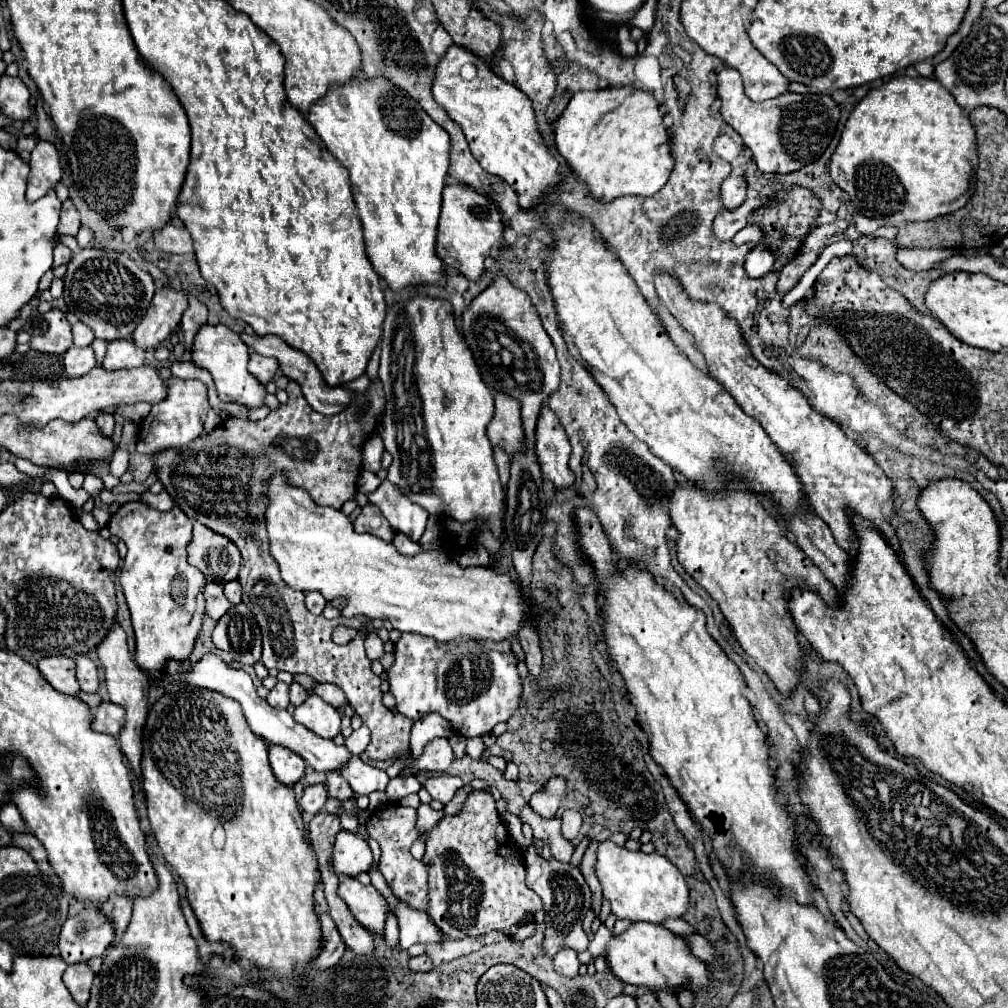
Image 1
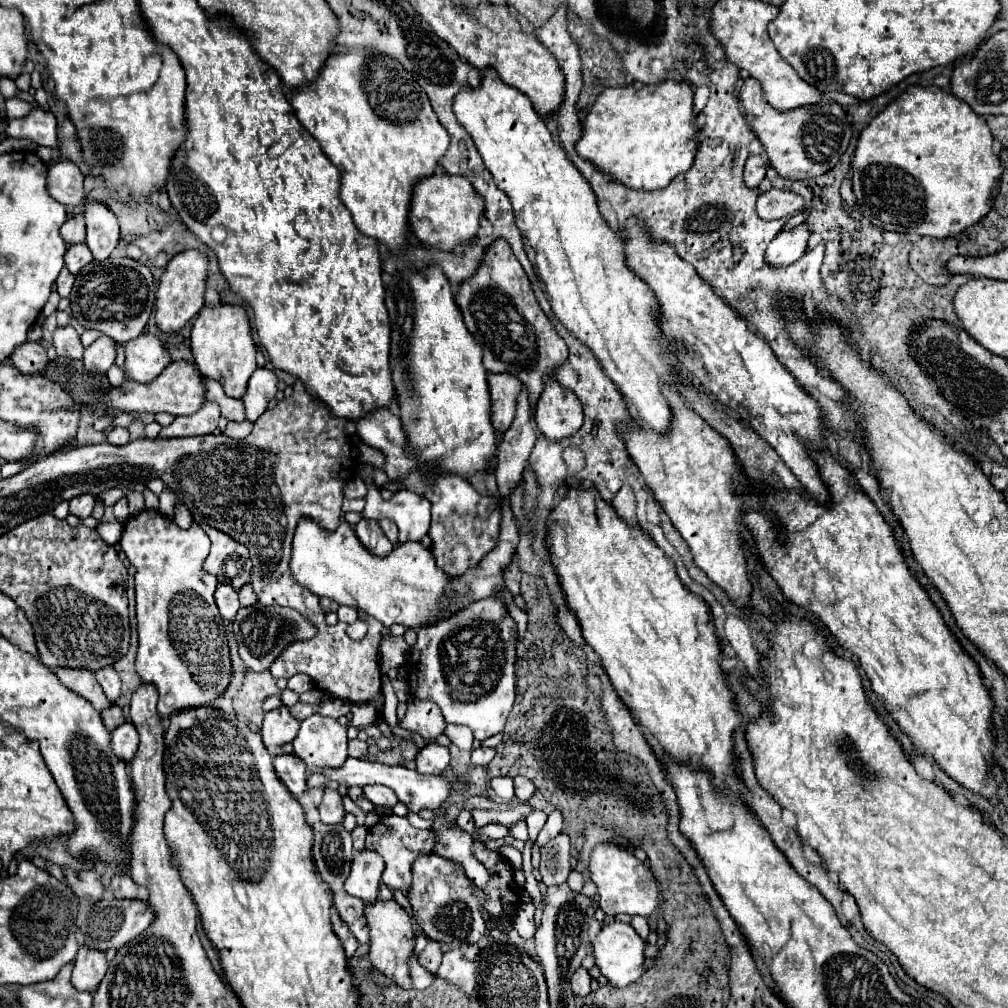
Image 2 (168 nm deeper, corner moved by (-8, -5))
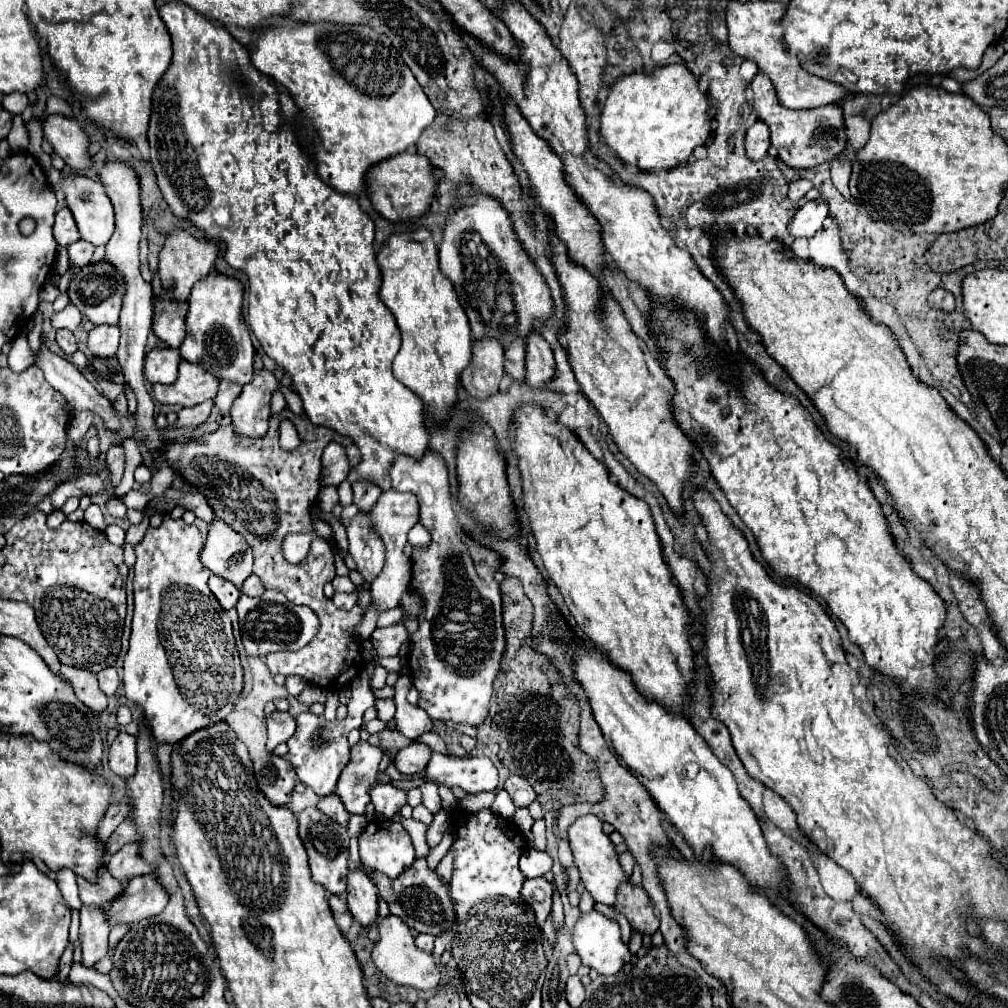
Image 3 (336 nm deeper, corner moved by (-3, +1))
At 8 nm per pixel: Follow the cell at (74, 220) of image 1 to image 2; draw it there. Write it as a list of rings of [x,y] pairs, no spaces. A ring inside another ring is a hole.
[[[74,214],[70,216],[62,230],[60,230],[64,242],[68,244],[74,244],[74,242],[84,242],[86,240],[86,228],[84,228],[84,214]]]

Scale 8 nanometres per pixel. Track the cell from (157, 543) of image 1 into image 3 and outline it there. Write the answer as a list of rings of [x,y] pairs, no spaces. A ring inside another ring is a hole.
[[[169,514],[163,516],[159,528],[149,528],[143,542],[135,546],[133,632],[123,664],[123,686],[127,700],[143,710],[157,744],[177,744],[197,730],[227,720],[235,698],[239,698],[243,690],[243,668],[231,630],[231,618],[207,586],[211,572],[201,564],[201,552],[203,536],[199,528],[185,524],[181,518],[175,520]]]

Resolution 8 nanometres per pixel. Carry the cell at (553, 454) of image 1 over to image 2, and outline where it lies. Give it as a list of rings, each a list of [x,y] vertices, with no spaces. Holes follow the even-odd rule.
[[[546,378],[544,394],[536,406],[536,424],[542,436],[552,442],[570,438],[582,426],[582,404],[554,378]]]

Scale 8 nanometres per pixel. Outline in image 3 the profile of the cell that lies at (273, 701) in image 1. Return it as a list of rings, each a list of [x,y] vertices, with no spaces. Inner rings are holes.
[[[275,710],[267,716],[267,752],[273,752],[277,744],[287,742],[295,734],[295,720],[289,712]]]

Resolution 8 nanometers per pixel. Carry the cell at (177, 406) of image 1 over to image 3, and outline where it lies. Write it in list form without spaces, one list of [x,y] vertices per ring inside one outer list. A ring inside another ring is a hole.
[[[207,400],[203,404],[199,404],[199,406],[193,406],[193,408],[181,408],[175,426],[179,426],[179,428],[195,428],[199,424],[205,424],[209,414],[211,414],[211,408],[213,408],[213,400]]]

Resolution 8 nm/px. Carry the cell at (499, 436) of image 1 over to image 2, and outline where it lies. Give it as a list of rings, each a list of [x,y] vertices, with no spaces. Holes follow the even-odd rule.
[[[488,374],[488,386],[492,394],[492,424],[496,432],[506,432],[516,416],[516,400],[522,382],[510,374]]]

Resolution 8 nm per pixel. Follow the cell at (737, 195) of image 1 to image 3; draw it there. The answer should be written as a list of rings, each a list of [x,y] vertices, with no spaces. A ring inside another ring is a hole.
[[[757,118],[757,122],[747,130],[747,136],[745,136],[745,150],[747,150],[747,156],[751,160],[757,160],[757,158],[763,158],[767,152],[769,152],[769,128],[763,120]]]

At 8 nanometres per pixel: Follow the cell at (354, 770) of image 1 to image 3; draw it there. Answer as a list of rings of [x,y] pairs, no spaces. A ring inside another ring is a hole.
[[[377,784],[371,790],[371,802],[381,818],[391,818],[407,802],[407,792],[393,784]]]

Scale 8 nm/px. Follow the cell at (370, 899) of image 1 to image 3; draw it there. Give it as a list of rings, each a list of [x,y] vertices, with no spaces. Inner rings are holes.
[[[387,916],[387,918],[379,918],[377,920],[377,928],[379,928],[379,942],[373,948],[373,962],[375,966],[393,982],[401,984],[401,986],[413,986],[419,990],[431,990],[439,986],[441,980],[441,972],[431,956],[431,952],[423,952],[415,946],[413,936],[409,934],[407,924],[399,918],[399,916]]]

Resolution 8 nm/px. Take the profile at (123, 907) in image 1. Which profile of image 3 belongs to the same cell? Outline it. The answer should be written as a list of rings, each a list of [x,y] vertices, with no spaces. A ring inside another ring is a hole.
[[[135,842],[125,844],[119,852],[115,852],[109,860],[109,872],[113,878],[117,878],[119,882],[127,882],[133,876],[139,874],[147,874],[149,872],[149,862],[143,862],[143,858],[139,858],[139,846],[135,846]]]

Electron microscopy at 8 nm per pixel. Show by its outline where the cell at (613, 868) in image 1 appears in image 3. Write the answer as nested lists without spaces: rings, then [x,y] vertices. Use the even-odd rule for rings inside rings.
[[[593,814],[581,816],[569,826],[567,842],[571,846],[575,866],[581,874],[581,882],[587,888],[587,892],[595,898],[595,902],[603,902],[603,904],[613,906],[617,888],[619,888],[621,882],[627,882],[627,878],[625,878],[625,874],[619,866],[619,860],[617,860],[617,854],[615,854],[615,848],[613,848],[611,840],[609,840],[607,834],[603,834],[601,826],[603,826],[603,822],[597,816],[593,816]]]

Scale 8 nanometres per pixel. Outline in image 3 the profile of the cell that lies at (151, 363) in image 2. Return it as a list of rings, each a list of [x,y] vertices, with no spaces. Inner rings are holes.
[[[153,348],[145,358],[145,378],[151,384],[171,384],[177,378],[177,366],[181,362],[175,348]]]

